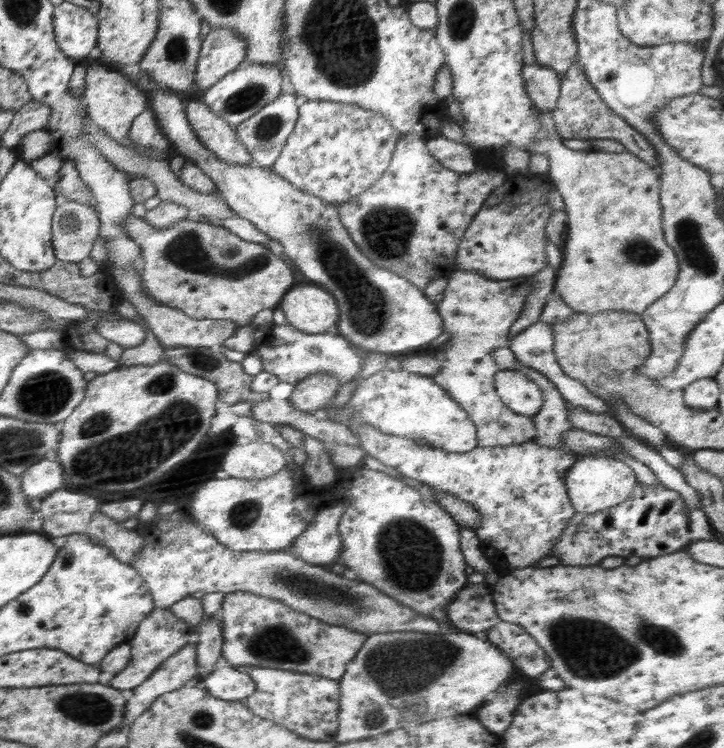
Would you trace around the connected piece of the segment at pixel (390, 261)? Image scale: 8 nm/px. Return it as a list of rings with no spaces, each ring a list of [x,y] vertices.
[[[407,132],[400,135],[390,164],[378,182],[360,196],[337,206],[340,222],[370,262],[390,272],[399,273],[402,278],[423,290],[432,280],[448,277],[457,270],[455,256],[466,229],[488,195],[503,183],[505,177],[503,170],[494,168],[480,168],[470,173],[454,172],[442,166],[430,154],[421,136],[415,132]]]

